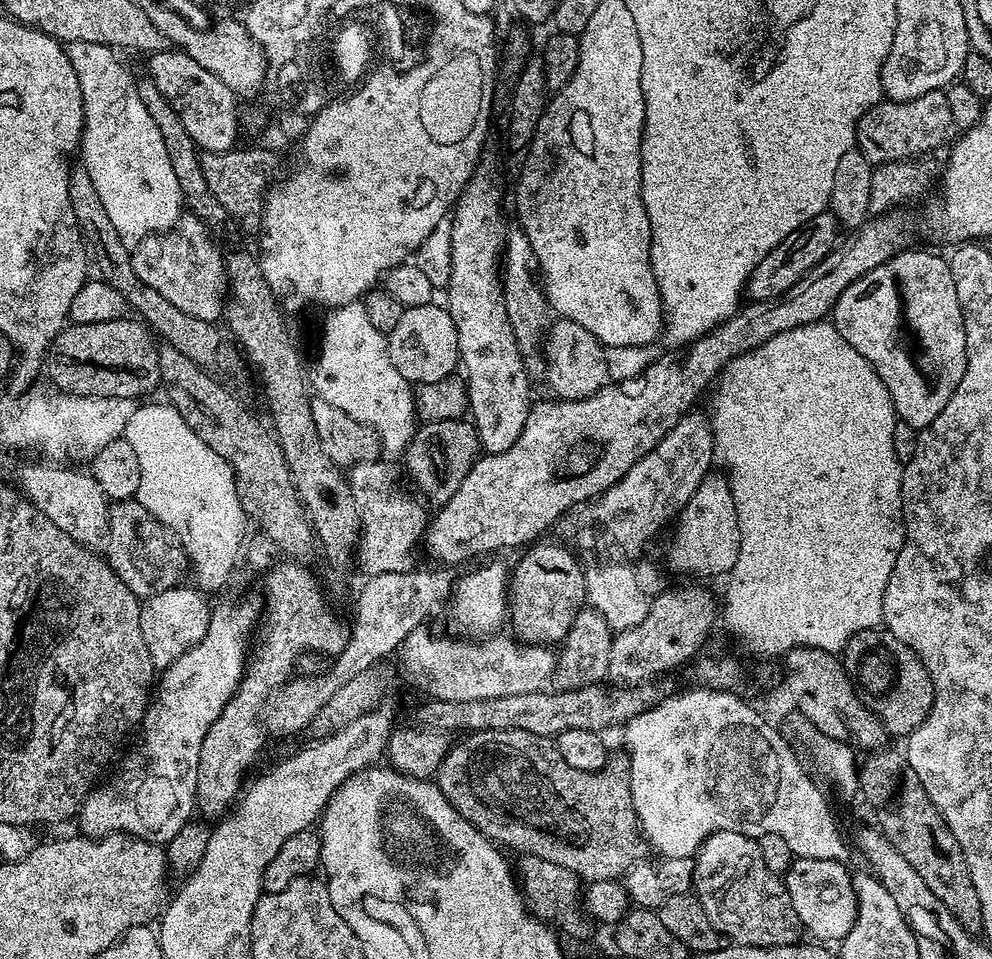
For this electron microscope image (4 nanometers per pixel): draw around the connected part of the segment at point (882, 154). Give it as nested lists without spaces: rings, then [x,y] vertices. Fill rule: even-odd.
[[[947,91],[922,94],[909,100],[885,98],[862,114],[856,124],[854,144],[868,163],[875,166],[889,160],[920,158],[923,152],[934,151],[953,128]]]

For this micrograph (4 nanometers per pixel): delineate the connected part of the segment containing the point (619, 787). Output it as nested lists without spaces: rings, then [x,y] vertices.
[[[490,729],[463,738],[461,744],[453,743],[449,747],[434,782],[450,806],[454,806],[462,818],[470,821],[493,844],[504,850],[513,848],[516,854],[554,862],[554,866],[564,866],[584,882],[619,881],[630,871],[641,855],[642,833],[632,808],[627,771],[615,772],[612,766],[598,772],[574,770],[549,737],[526,730]]]

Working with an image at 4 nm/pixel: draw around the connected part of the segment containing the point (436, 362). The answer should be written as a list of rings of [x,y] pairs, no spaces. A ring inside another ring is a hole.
[[[433,302],[404,309],[402,318],[398,318],[398,326],[387,333],[390,362],[394,362],[394,370],[413,386],[438,382],[453,375],[460,364],[458,330],[454,330],[447,307],[440,305],[439,308],[438,304]]]

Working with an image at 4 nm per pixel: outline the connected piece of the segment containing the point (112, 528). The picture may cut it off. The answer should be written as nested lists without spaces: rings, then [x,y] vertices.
[[[135,498],[117,500],[109,507],[107,544],[106,559],[108,565],[114,570],[116,577],[122,582],[126,582],[128,589],[138,598],[162,594],[162,590],[177,587],[183,581],[180,579],[183,578],[184,571],[187,573],[190,568],[188,555],[184,552],[184,547],[177,542],[176,537],[169,532],[168,527],[162,522],[158,522],[158,518],[154,518],[154,514],[150,514],[150,510],[146,510],[146,506],[142,506],[139,500]]]

